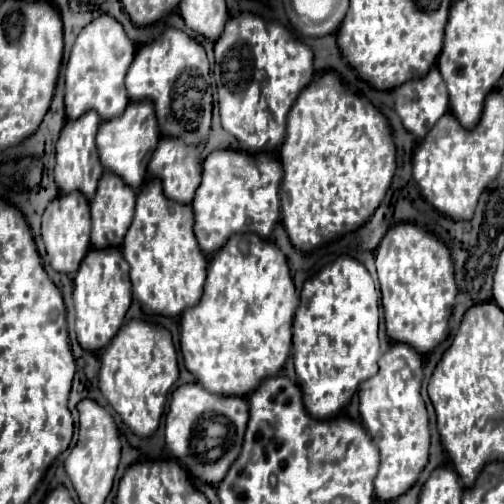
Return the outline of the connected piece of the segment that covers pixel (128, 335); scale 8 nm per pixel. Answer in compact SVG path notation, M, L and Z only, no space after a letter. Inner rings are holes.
M131 320L117 332L113 342L105 350L101 350L99 360L99 390L107 398L109 406L121 416L123 424L135 436L151 436L159 426L167 394L179 378L177 354L169 330L139 320Z

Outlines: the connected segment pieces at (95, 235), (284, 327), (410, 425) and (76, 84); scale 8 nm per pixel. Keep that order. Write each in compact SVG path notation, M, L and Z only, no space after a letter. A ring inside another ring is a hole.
M105 172L99 180L97 194L91 202L91 246L97 250L103 248L121 248L123 238L133 220L135 208L135 190L129 190L121 178Z
M233 234L211 258L201 302L181 316L181 352L185 368L211 394L249 396L265 378L277 376L283 370L291 350L291 322L297 304L299 296L283 252L271 240L263 240L257 234Z
M393 342L391 348L379 358L379 372L361 384L359 390L361 424L381 452L381 464L375 476L375 496L379 502L393 502L395 498L403 496L417 482L421 470L429 460L429 418L427 418L425 402L421 398L421 380L423 380L421 356L411 346Z
M103 14L101 18L95 18L89 26L85 26L85 30L81 30L71 48L65 74L67 120L77 120L89 110L95 110L103 122L121 116L129 104L129 96L125 90L125 74L133 58L135 58L135 46L125 36L123 26L115 18Z

